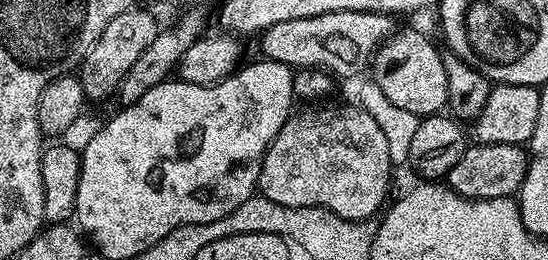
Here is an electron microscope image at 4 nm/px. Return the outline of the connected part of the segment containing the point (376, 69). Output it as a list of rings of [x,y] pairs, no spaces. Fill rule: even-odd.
[[[398,30],[396,33],[389,36],[386,39],[385,44],[378,47],[376,55],[371,61],[371,72],[373,71],[372,78],[379,85],[379,89],[383,89],[383,94],[389,98],[392,103],[399,105],[399,109],[407,109],[407,113],[415,113],[419,117],[424,117],[426,115],[435,115],[446,110],[449,98],[447,97],[447,73],[445,72],[445,61],[442,52],[437,52],[437,47],[428,39],[425,35],[420,35],[417,31],[401,31]]]

